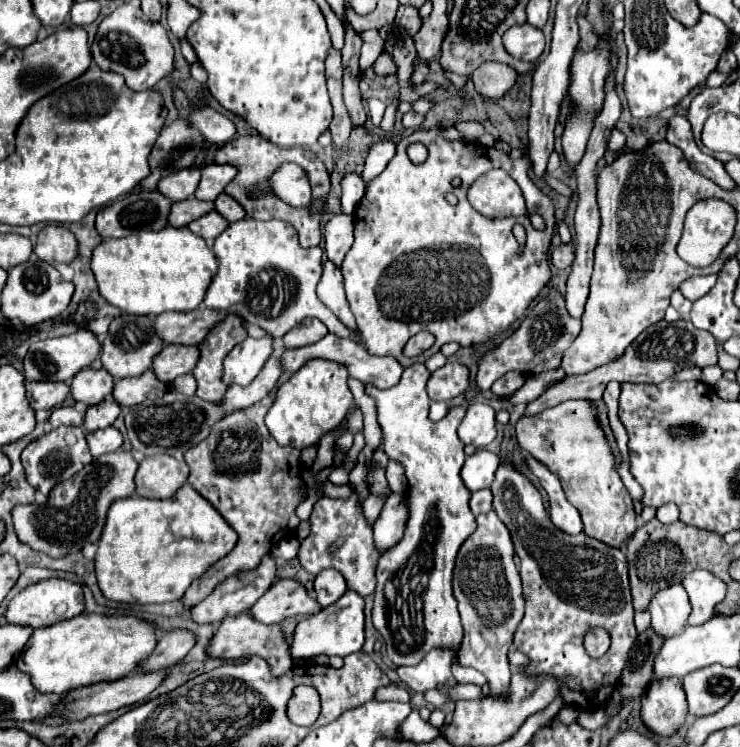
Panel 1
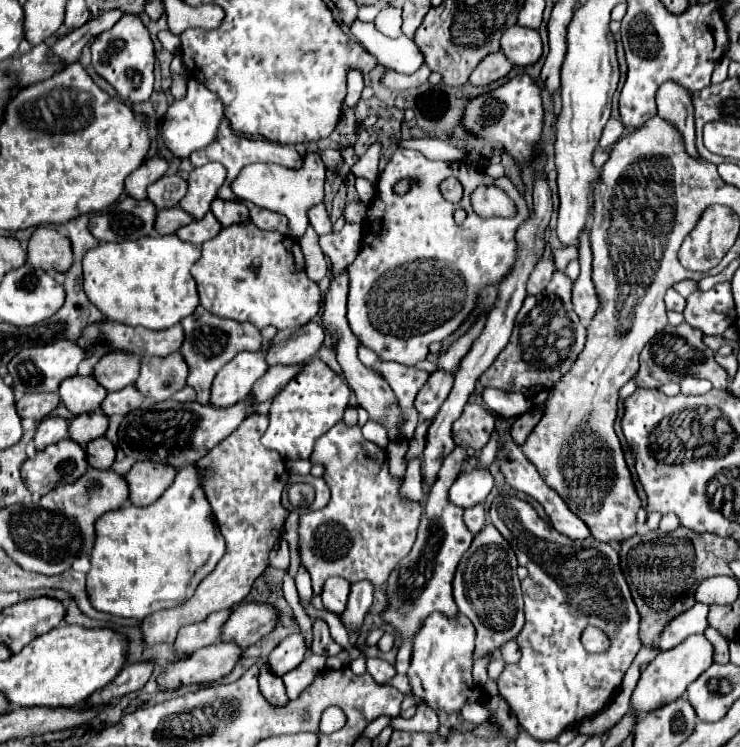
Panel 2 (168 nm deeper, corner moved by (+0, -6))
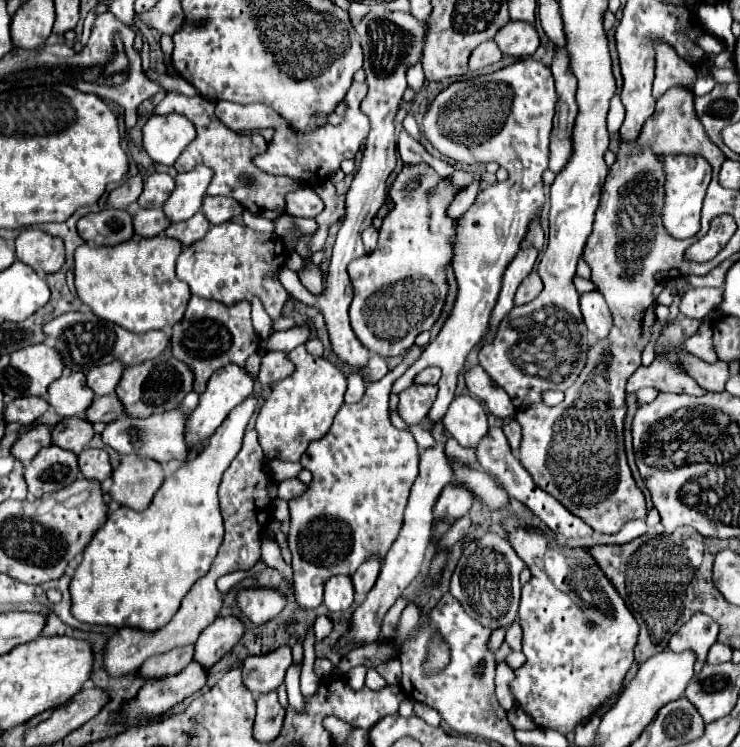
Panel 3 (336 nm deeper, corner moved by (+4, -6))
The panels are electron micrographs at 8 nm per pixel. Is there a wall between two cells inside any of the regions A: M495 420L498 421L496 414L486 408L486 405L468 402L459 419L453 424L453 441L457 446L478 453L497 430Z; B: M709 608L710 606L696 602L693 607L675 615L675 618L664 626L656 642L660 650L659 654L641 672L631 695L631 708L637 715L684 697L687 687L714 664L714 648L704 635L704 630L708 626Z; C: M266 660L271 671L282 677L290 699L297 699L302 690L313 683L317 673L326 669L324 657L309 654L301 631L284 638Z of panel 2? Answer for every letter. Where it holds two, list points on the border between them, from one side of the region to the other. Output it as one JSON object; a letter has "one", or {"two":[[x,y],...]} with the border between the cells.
{"A":"one","B":{"two":[[703,634],[693,633],[674,646],[660,651]]},"C":{"two":[[308,654],[299,665],[281,676]]}}

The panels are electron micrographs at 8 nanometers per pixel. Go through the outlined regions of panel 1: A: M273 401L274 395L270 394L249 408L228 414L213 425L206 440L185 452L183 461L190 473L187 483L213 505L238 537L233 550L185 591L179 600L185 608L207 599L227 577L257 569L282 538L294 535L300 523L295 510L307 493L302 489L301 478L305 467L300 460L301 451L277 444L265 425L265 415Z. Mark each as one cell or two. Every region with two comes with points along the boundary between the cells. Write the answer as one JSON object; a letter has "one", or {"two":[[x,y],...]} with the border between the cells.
{"A":"one"}

